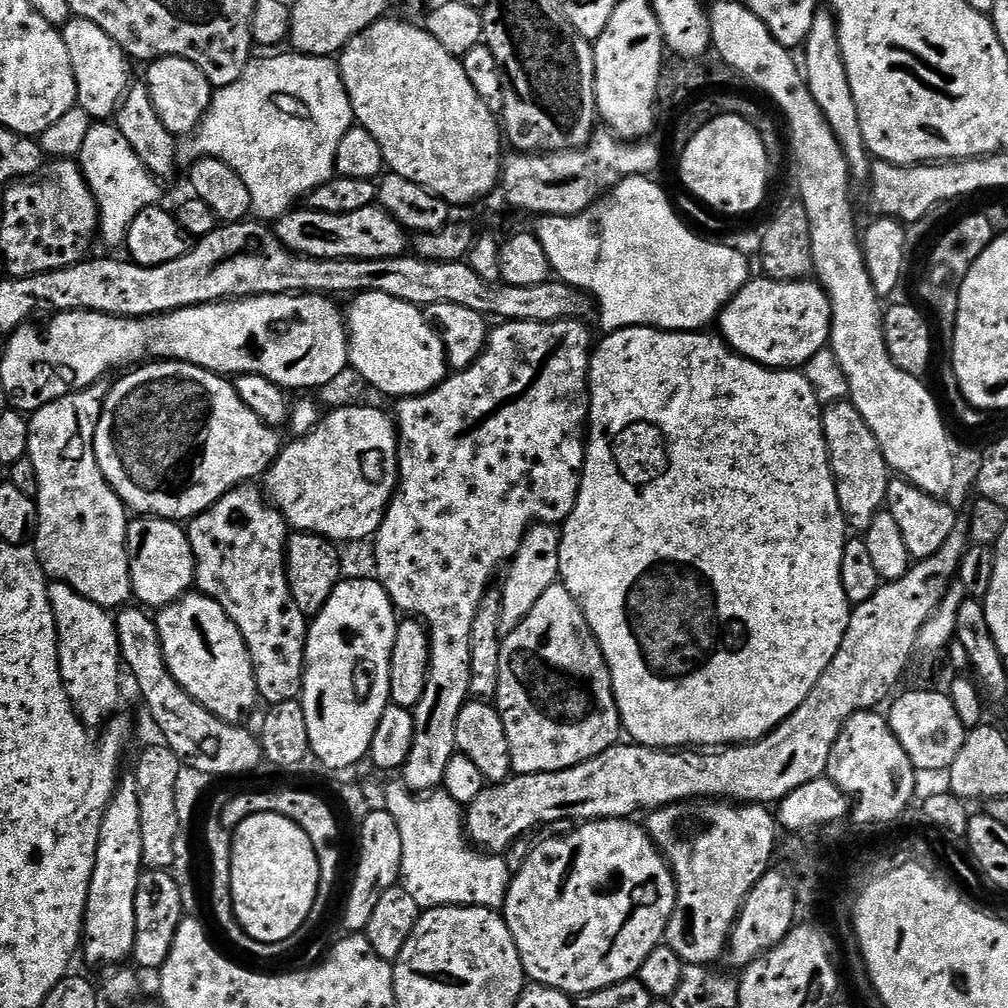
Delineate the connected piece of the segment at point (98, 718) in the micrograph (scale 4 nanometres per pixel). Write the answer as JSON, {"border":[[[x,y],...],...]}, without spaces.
{"border":[[[59,582],[49,583],[48,597],[52,613],[56,619],[56,633],[60,643],[60,680],[68,692],[75,715],[80,717],[84,727],[89,730],[103,729],[113,719],[116,707],[120,704],[120,672],[122,676],[122,661],[120,659],[120,635],[116,633],[115,619],[109,609],[99,608],[94,602],[82,598],[69,584]]]}

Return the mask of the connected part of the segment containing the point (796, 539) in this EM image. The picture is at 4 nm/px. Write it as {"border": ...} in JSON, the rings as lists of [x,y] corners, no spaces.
{"border":[[[623,328],[617,332],[607,333],[603,337],[604,341],[601,344],[599,341],[591,349],[588,361],[588,423],[584,471],[580,474],[580,493],[576,499],[576,508],[564,521],[560,534],[560,580],[566,586],[566,590],[570,590],[573,598],[580,603],[586,622],[600,643],[600,649],[612,675],[623,731],[629,741],[661,750],[716,750],[721,746],[750,744],[770,735],[783,720],[798,710],[798,706],[802,706],[802,702],[806,702],[806,698],[814,691],[816,683],[822,678],[830,662],[834,662],[834,654],[838,654],[846,638],[850,615],[846,590],[842,586],[842,558],[844,546],[850,539],[850,532],[845,525],[838,502],[836,480],[832,476],[832,461],[828,458],[828,447],[824,437],[824,414],[820,400],[814,394],[814,386],[810,386],[803,371],[763,368],[753,360],[747,360],[746,357],[733,352],[719,335],[707,336],[708,334],[704,330],[666,332],[659,328]]]}

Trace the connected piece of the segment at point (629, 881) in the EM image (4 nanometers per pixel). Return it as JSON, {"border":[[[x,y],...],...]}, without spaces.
{"border":[[[625,818],[622,820],[589,820],[587,822],[581,823],[579,826],[576,826],[571,833],[568,835],[553,835],[550,840],[544,840],[536,849],[529,851],[525,860],[525,864],[520,870],[518,870],[512,878],[511,884],[508,886],[508,896],[504,899],[504,907],[502,909],[502,915],[504,921],[508,923],[508,929],[510,934],[514,938],[514,942],[518,946],[518,954],[522,958],[522,966],[524,967],[524,975],[529,981],[533,984],[545,984],[550,986],[554,990],[559,992],[566,992],[569,996],[573,998],[583,998],[589,996],[591,992],[597,992],[603,988],[608,988],[612,984],[617,984],[623,980],[631,980],[633,977],[639,973],[642,962],[646,962],[646,958],[652,951],[656,948],[661,947],[662,941],[665,939],[666,933],[668,931],[668,923],[672,920],[672,912],[676,909],[676,877],[672,875],[671,867],[664,855],[659,848],[656,847],[656,844],[652,841],[651,836],[648,835],[647,831],[643,827],[640,828],[633,822],[631,819]]]}

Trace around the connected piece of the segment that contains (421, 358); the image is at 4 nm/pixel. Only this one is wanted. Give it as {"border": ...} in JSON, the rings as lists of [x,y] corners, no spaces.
{"border":[[[362,292],[346,308],[348,326],[348,362],[351,371],[356,371],[372,388],[377,388],[384,396],[421,396],[434,390],[450,375],[448,359],[444,353],[444,343],[440,334],[428,323],[427,315],[417,305],[402,302],[390,294]]]}

